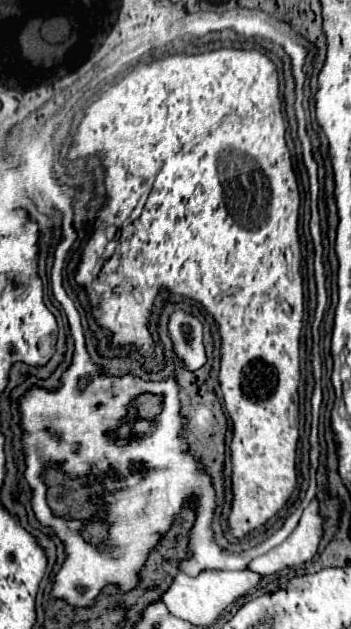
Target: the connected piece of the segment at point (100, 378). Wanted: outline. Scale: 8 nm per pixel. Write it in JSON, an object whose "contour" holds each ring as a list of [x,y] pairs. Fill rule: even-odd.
{"contour":[[[267,17],[267,21],[263,21],[263,25],[265,25],[263,35],[269,41],[281,45],[285,49],[285,53],[291,57],[291,69],[293,69],[293,77],[295,77],[294,108],[298,122],[297,136],[301,142],[303,162],[309,176],[311,210],[309,227],[315,252],[314,275],[317,289],[317,306],[311,329],[313,340],[312,367],[315,383],[311,397],[311,431],[309,436],[311,449],[308,489],[297,511],[291,517],[287,517],[283,527],[279,531],[275,531],[267,541],[263,541],[263,543],[259,543],[259,545],[255,545],[255,547],[251,547],[243,553],[229,553],[229,551],[221,549],[213,541],[213,529],[211,529],[213,513],[215,513],[215,507],[217,507],[213,479],[211,479],[211,475],[207,475],[205,469],[199,467],[199,459],[189,453],[189,443],[183,435],[183,429],[187,427],[189,419],[181,415],[177,379],[171,375],[171,377],[161,379],[161,381],[147,381],[147,379],[141,379],[135,373],[127,373],[127,375],[117,377],[117,375],[109,375],[103,365],[93,363],[91,355],[87,353],[81,315],[77,311],[75,303],[71,301],[71,297],[67,295],[67,291],[63,287],[63,279],[55,277],[53,279],[53,293],[55,293],[57,301],[63,305],[63,309],[69,317],[69,325],[71,325],[71,331],[73,331],[73,337],[75,337],[75,357],[73,357],[71,367],[67,369],[67,373],[61,379],[59,391],[33,389],[33,391],[27,393],[27,397],[21,399],[19,411],[22,417],[21,425],[24,429],[22,445],[26,456],[26,470],[23,475],[29,485],[32,510],[35,511],[37,519],[43,525],[51,525],[57,531],[61,541],[65,541],[65,551],[67,551],[67,559],[65,559],[61,571],[55,577],[55,587],[53,587],[51,595],[61,597],[71,605],[79,605],[79,607],[91,605],[93,599],[97,597],[99,589],[107,583],[119,585],[125,591],[133,589],[137,579],[139,579],[137,571],[145,563],[147,553],[157,545],[157,541],[163,537],[163,533],[171,527],[175,515],[183,507],[183,501],[191,499],[193,495],[199,497],[199,503],[197,503],[197,521],[195,521],[193,539],[191,539],[193,557],[189,561],[181,563],[181,571],[185,571],[185,573],[201,573],[205,569],[243,569],[243,567],[247,567],[247,563],[253,557],[263,555],[271,547],[279,545],[297,527],[297,521],[299,521],[303,510],[316,497],[316,472],[320,458],[318,425],[323,400],[321,382],[323,358],[319,329],[327,311],[329,296],[325,285],[325,268],[322,261],[323,245],[318,210],[320,194],[318,164],[313,157],[311,140],[306,130],[306,114],[302,104],[304,100],[303,83],[305,83],[303,61],[305,61],[307,51],[301,45],[293,43],[289,37],[285,37],[281,31],[277,31],[277,27],[273,27],[269,23],[269,19],[271,17]],[[145,391],[163,393],[163,397],[165,397],[163,411],[155,421],[150,422],[144,418],[136,419],[135,439],[129,441],[123,447],[117,447],[116,442],[114,442],[116,439],[114,432],[122,424],[127,425],[126,415],[134,417],[138,415],[139,410],[129,404],[135,397],[144,394]],[[48,463],[58,464],[71,479],[97,477],[103,483],[103,487],[109,491],[107,495],[95,495],[91,499],[93,505],[105,503],[105,523],[107,523],[107,533],[109,533],[107,539],[105,539],[105,545],[109,549],[103,551],[103,549],[99,549],[99,545],[91,545],[81,537],[81,531],[83,531],[83,525],[85,525],[83,521],[79,521],[79,519],[59,519],[59,517],[51,515],[51,507],[47,507],[47,488],[41,479]]]}

